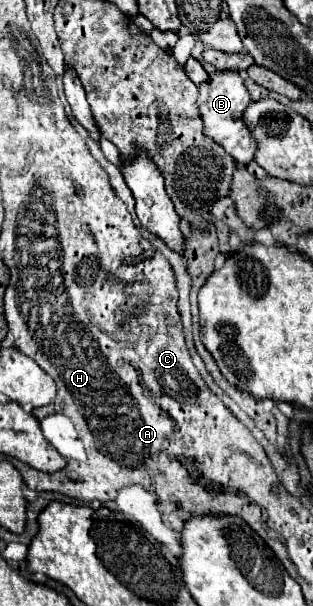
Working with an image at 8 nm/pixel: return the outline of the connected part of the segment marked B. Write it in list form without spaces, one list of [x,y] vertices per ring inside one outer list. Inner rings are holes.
[[[234,70],[214,72],[214,74],[210,74],[208,82],[198,84],[198,90],[200,92],[198,92],[196,106],[200,108],[200,116],[202,116],[202,124],[204,124],[202,126],[204,136],[208,136],[216,144],[220,144],[240,164],[248,164],[250,160],[254,160],[256,142],[242,120],[242,112],[246,110],[246,106],[250,102],[250,94],[244,86],[240,72],[234,72]]]

